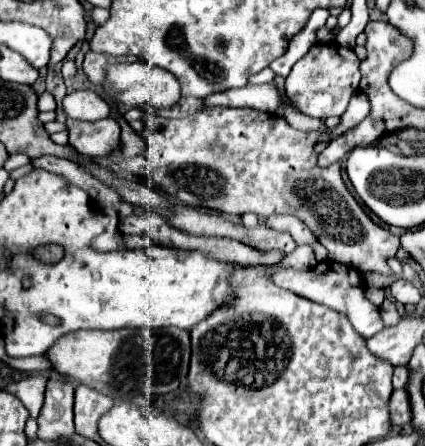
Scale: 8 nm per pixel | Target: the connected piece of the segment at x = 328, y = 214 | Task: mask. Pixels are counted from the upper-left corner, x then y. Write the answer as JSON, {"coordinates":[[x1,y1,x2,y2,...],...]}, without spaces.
{"coordinates":[[213,106,179,120,147,114,141,138,145,140,145,148,141,154,137,156,121,154,119,164,127,176,153,178,153,182,161,186,165,194,189,206,211,210,215,208,239,216,245,212,255,212,259,218,269,218,271,214,293,214,301,218,309,226,309,230,317,236,319,244,327,248,329,260,355,266,361,272,369,270,377,270,383,274,391,272,385,260,395,256,399,248,399,238,393,236,389,230,377,226,365,214,361,204,349,194,341,178,339,162,323,170,317,166,313,144,317,142,319,132,295,130,283,118,253,108]]}

